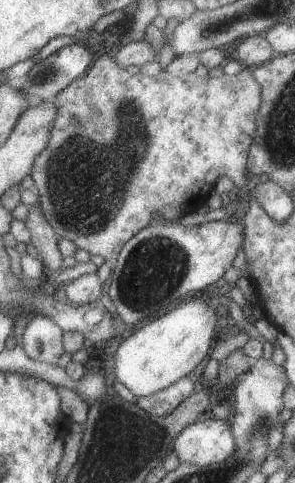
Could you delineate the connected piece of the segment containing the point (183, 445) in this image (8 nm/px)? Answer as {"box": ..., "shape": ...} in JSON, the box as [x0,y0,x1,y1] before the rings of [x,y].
{"box":[171,415,236,467],"shape":[[[208,415],[183,429],[171,450],[181,463],[204,467],[222,463],[236,448],[232,424]]]}

